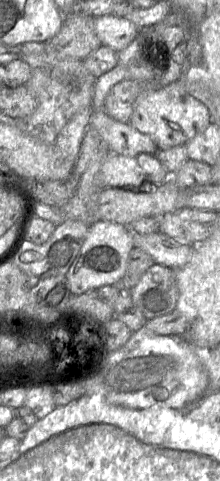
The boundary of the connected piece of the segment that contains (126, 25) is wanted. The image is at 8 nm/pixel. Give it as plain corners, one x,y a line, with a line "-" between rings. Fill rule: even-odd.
98,16
94,28
101,45
116,52
127,48
140,34
141,29
127,17

